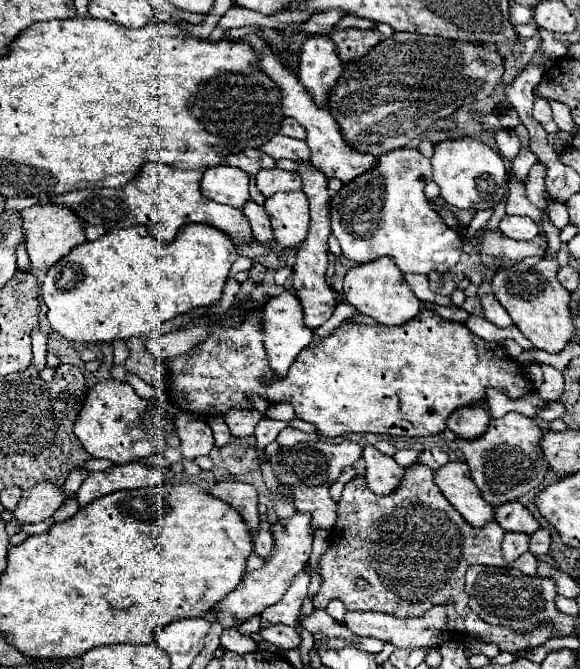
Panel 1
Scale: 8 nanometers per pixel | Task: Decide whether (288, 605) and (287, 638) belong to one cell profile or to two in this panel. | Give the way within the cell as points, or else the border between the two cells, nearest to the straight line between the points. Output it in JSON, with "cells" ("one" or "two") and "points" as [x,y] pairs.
{"cells":"two","points":[[260,628],[272,626],[273,624],[278,623],[295,627]]}

